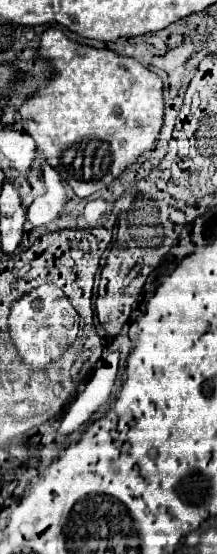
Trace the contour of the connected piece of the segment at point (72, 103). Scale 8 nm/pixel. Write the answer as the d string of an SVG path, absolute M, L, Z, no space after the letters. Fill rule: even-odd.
M48 28L42 34L38 54L48 62L54 62L56 78L46 88L36 90L18 112L26 132L34 138L36 146L46 152L48 164L58 170L78 198L88 198L90 194L106 188L154 144L164 120L162 80L134 58L72 42L60 28Z

